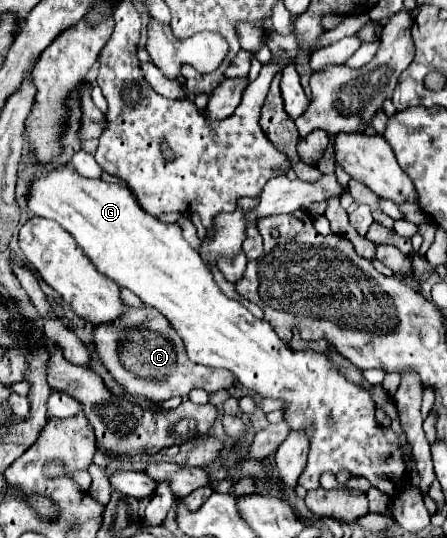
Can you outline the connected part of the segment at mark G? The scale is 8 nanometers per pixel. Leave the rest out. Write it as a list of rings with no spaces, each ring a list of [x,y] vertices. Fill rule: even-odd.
[[[41,167],[41,177],[35,177],[29,193],[29,209],[33,215],[47,217],[57,221],[63,229],[67,229],[79,247],[83,247],[85,255],[95,263],[99,271],[107,277],[115,279],[119,287],[127,287],[133,291],[143,303],[155,307],[159,313],[167,317],[171,327],[179,333],[185,343],[187,355],[193,363],[205,367],[221,367],[235,375],[235,379],[249,391],[279,399],[283,403],[283,419],[287,421],[291,431],[305,431],[309,437],[309,459],[303,475],[299,477],[299,485],[305,489],[315,489],[319,485],[319,477],[323,471],[337,473],[341,469],[349,471],[355,477],[365,477],[371,487],[393,497],[395,489],[403,489],[407,485],[407,465],[405,465],[405,449],[399,437],[391,427],[381,427],[375,419],[375,403],[369,391],[345,379],[337,367],[329,359],[329,351],[293,351],[289,349],[271,329],[265,319],[257,319],[247,307],[239,301],[229,299],[221,293],[219,285],[213,279],[211,269],[203,263],[199,251],[195,251],[183,237],[179,225],[165,225],[133,199],[131,191],[123,185],[107,183],[101,179],[81,177],[71,167]]]

